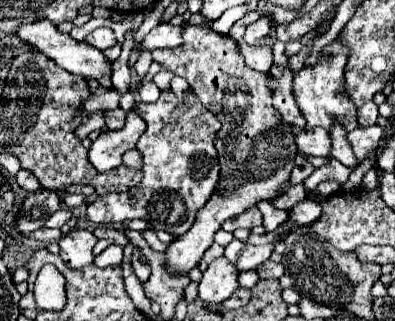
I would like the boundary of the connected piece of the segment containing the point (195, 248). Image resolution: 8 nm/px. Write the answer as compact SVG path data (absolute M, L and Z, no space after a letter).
M186 27L184 29L184 45L176 47L176 49L154 49L152 59L156 63L160 63L164 69L172 71L174 75L184 77L190 83L192 91L202 101L202 105L206 109L212 109L212 113L222 123L222 129L216 135L216 151L218 151L220 167L222 167L220 169L220 183L218 183L214 195L210 197L210 201L196 213L196 221L194 221L192 229L188 229L188 233L184 233L182 237L174 239L164 251L166 269L172 275L188 275L190 269L198 267L204 251L214 243L214 235L226 219L238 217L240 213L244 213L244 209L254 207L258 201L262 201L262 199L272 201L278 195L280 185L286 183L288 177L290 177L290 171L294 167L294 157L298 155L298 149L296 149L292 127L278 117L278 113L272 105L272 91L266 87L266 75L260 73L260 71L250 69L244 63L244 59L240 57L240 53L236 49L234 39L230 39L226 35L220 35L212 29Z

